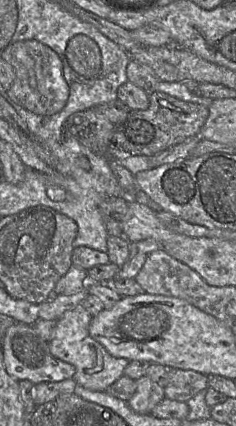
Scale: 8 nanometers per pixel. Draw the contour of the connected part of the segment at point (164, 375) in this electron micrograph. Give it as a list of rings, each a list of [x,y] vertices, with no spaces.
[[[150,363],[146,376],[162,387],[165,398],[179,402],[187,402],[209,387],[207,375],[157,363]]]

